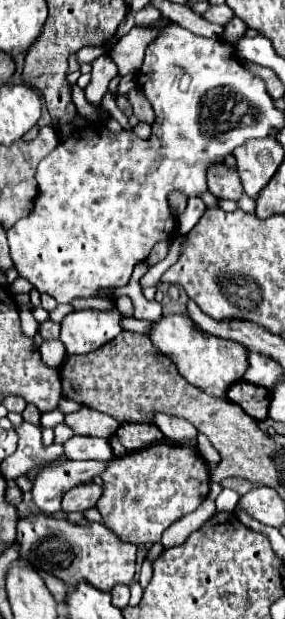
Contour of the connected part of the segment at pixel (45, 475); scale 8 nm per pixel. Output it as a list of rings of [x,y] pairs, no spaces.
[[[66,461],[44,469],[32,487],[34,503],[44,513],[60,511],[62,497],[76,485],[90,483],[106,467],[106,461]]]

